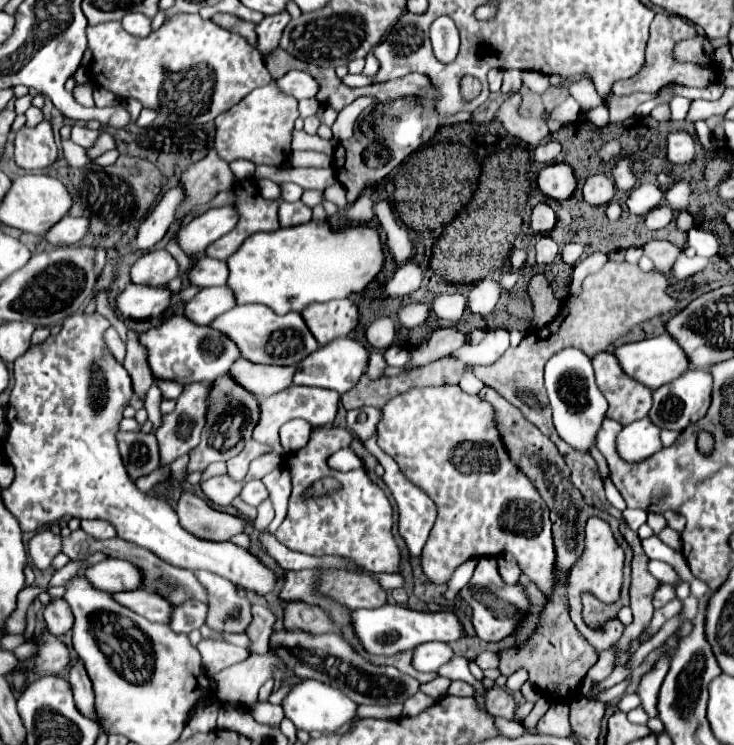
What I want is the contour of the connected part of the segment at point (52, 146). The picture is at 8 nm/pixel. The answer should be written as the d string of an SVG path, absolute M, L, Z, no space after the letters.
M47 120L35 128L23 126L15 136L15 162L25 170L49 168L57 160L57 144L53 128Z

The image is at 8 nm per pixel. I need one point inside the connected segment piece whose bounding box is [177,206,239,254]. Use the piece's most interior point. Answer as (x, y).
(216, 222)

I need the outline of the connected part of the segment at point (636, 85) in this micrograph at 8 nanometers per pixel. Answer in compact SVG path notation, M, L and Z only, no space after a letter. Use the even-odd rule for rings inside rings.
M657 14L651 22L651 38L647 44L647 62L643 66L643 70L629 78L629 80L621 80L613 86L613 94L617 96L629 96L635 92L647 92L647 94L657 94L665 84L669 82L677 82L683 86L693 86L693 88L707 88L713 82L713 76L707 76L705 68L701 68L699 64L693 62L677 62L673 56L673 48L679 42L681 36L691 34L691 38L697 36L695 26L691 26L691 22L679 18L679 16L665 16L665 14Z

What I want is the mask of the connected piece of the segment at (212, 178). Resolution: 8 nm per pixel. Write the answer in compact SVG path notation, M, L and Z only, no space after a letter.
M215 150L209 152L201 162L187 168L181 176L187 200L183 200L183 208L179 208L179 216L175 216L175 222L183 218L193 206L209 204L219 192L229 190L231 182L233 182L233 172L229 170L229 164L219 160Z

